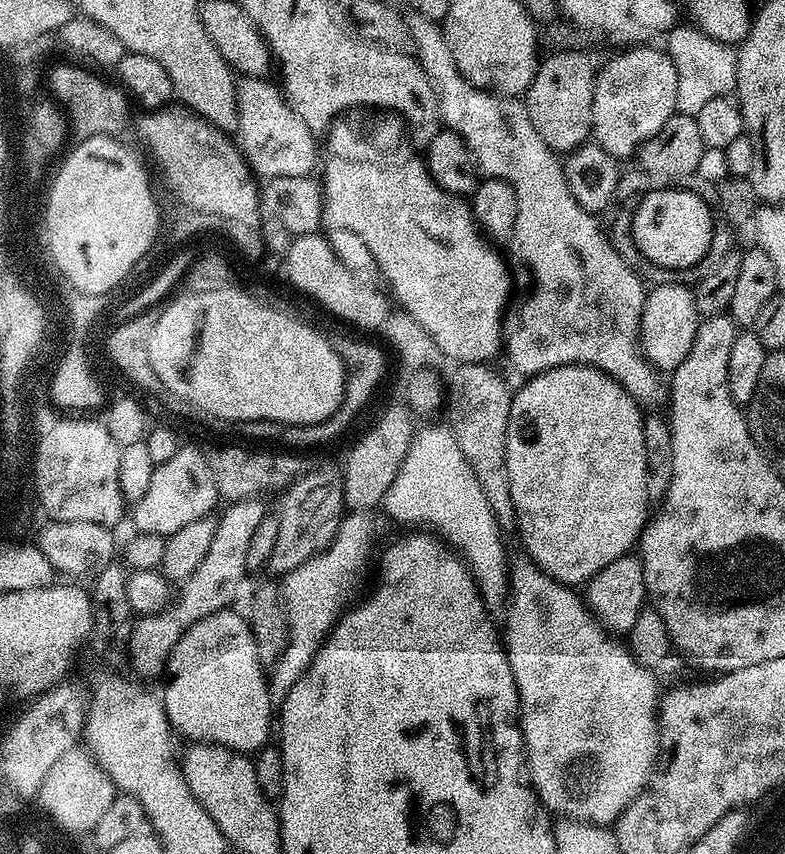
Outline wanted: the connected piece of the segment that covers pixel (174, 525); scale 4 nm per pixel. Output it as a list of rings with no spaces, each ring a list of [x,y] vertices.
[[[182,446],[176,451],[174,458],[156,466],[146,494],[142,494],[142,498],[135,501],[133,508],[136,509],[133,512],[131,509],[130,520],[132,516],[133,522],[136,523],[135,531],[167,538],[182,530],[182,526],[189,522],[198,522],[198,518],[212,516],[212,507],[215,504],[218,504],[218,497],[207,455],[196,448]]]

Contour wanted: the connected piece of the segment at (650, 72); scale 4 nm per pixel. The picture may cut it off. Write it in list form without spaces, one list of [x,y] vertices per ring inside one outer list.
[[[632,46],[621,56],[616,56],[596,73],[594,110],[592,111],[592,136],[595,143],[606,150],[617,162],[627,156],[635,157],[640,148],[666,122],[675,116],[678,98],[678,74],[671,55],[659,52],[654,46]]]

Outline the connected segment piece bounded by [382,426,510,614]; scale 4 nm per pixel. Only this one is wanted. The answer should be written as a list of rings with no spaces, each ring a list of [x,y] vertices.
[[[448,426],[424,428],[421,432],[419,429],[413,435],[401,469],[384,496],[382,508],[388,511],[390,519],[397,520],[400,524],[408,524],[404,526],[423,526],[449,545],[472,571],[472,577],[480,587],[480,598],[488,607],[489,613],[496,614],[499,608],[501,611],[507,605],[510,552],[504,549],[505,533],[498,526],[494,510],[490,510],[490,502],[486,502],[485,496],[482,495],[482,486],[478,486],[478,478],[474,478],[474,470],[470,470],[457,439]]]

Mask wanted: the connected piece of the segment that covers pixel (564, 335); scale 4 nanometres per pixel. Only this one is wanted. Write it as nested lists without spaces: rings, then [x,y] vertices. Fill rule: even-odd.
[[[411,10],[405,11],[403,17],[410,44],[412,40],[416,47],[414,55],[420,61],[426,78],[432,83],[432,89],[436,91],[443,127],[464,139],[472,151],[477,169],[485,177],[510,182],[518,198],[518,218],[514,222],[511,243],[516,244],[516,252],[521,262],[532,271],[532,280],[536,285],[528,301],[521,306],[516,325],[506,332],[506,356],[508,352],[511,371],[518,374],[524,368],[519,375],[531,378],[558,366],[590,364],[608,376],[613,376],[635,398],[637,404],[648,410],[659,409],[656,407],[663,400],[665,403],[669,399],[670,392],[665,381],[664,384],[660,381],[661,373],[649,364],[648,357],[642,351],[640,323],[646,295],[645,281],[633,268],[626,266],[618,250],[614,250],[609,233],[605,229],[603,232],[596,221],[599,219],[578,206],[574,194],[570,194],[561,157],[550,146],[546,146],[546,142],[542,142],[542,134],[534,130],[534,122],[530,122],[523,103],[511,96],[498,96],[495,92],[474,87],[456,69],[454,54],[450,54],[450,46],[446,46],[446,38],[437,21]]]

